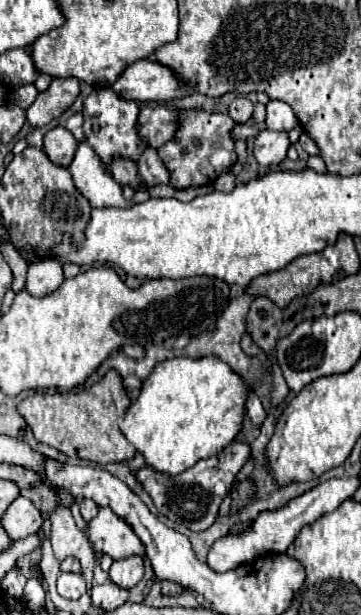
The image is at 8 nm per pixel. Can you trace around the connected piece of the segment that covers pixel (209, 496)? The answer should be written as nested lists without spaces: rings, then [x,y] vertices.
[[[235,439],[227,447],[223,447],[217,455],[201,459],[197,465],[193,465],[191,469],[187,469],[175,477],[165,475],[165,473],[157,473],[149,467],[141,467],[137,471],[137,479],[141,481],[141,485],[151,495],[157,509],[165,517],[169,517],[171,521],[175,521],[191,531],[205,531],[213,525],[221,501],[231,491],[231,485],[233,485],[239,469],[249,459],[249,455],[251,455],[249,443]]]

